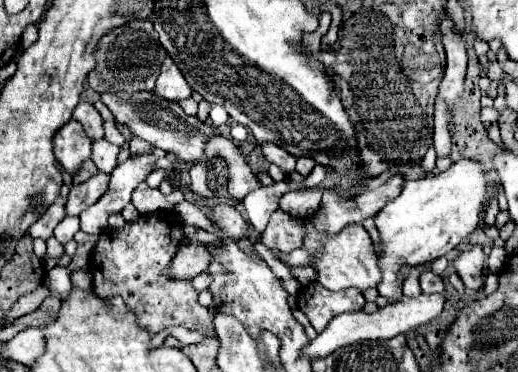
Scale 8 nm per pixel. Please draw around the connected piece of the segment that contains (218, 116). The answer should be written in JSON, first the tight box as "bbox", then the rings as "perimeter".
{"bbox":[209,104,229,127],"perimeter":[[[212,104],[209,118],[211,119],[213,126],[219,127],[226,124],[229,115],[223,105]]]}

